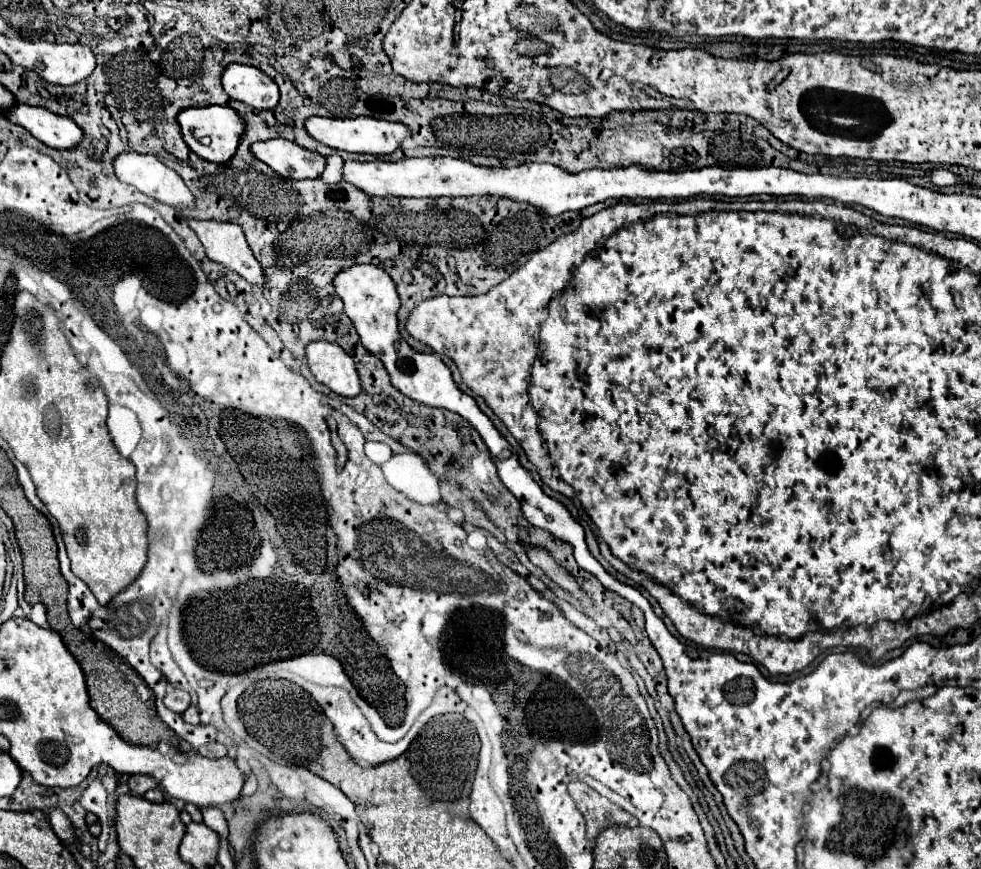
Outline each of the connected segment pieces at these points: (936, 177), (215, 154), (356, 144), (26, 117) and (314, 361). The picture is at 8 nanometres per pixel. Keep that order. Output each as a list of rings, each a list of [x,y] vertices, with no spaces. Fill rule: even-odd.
[[[936,169],[932,173],[932,181],[938,187],[950,187],[950,185],[956,185],[960,181],[960,177],[954,175],[954,173],[950,173],[950,171],[946,171],[946,169]]]
[[[210,105],[210,107],[192,107],[192,109],[182,109],[176,115],[176,121],[180,125],[182,139],[192,151],[208,161],[214,163],[226,163],[238,147],[240,135],[244,131],[244,121],[232,111],[230,107],[220,107],[220,105]]]
[[[310,117],[304,121],[304,127],[310,137],[314,137],[318,143],[342,149],[350,153],[370,153],[370,155],[388,155],[398,149],[398,143],[410,135],[408,127],[400,123],[380,121],[374,117],[354,117],[354,119],[334,119],[334,117]]]
[[[14,103],[2,113],[8,121],[28,129],[38,141],[54,149],[72,149],[82,139],[80,127],[68,117],[60,117],[44,107],[32,107],[24,103]]]
[[[312,341],[306,345],[306,357],[316,381],[330,387],[334,393],[356,397],[362,391],[356,363],[340,345],[330,341]]]

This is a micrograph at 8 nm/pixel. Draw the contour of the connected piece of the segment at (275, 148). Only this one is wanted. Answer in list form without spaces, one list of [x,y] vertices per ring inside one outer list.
[[[270,139],[252,143],[252,155],[264,161],[284,179],[316,179],[324,171],[324,157],[302,149],[288,139]]]

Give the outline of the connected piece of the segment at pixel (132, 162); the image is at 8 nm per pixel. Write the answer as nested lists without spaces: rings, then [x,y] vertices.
[[[124,151],[114,161],[116,177],[128,185],[134,185],[138,191],[166,203],[172,207],[192,205],[194,195],[182,181],[182,177],[166,167],[156,155]]]

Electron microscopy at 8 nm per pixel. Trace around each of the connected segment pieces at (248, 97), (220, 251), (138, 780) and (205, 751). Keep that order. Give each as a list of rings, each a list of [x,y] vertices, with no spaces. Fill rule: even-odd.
[[[230,63],[222,71],[220,81],[230,99],[242,101],[254,109],[272,109],[280,99],[278,85],[264,71],[250,65]]]
[[[188,217],[186,221],[196,231],[206,249],[206,255],[212,261],[236,271],[248,283],[264,285],[264,273],[260,271],[260,263],[252,255],[252,249],[248,247],[242,229],[236,223],[216,219],[198,221],[192,217]]]
[[[132,775],[130,781],[128,781],[128,785],[130,785],[132,793],[136,793],[136,795],[144,795],[146,791],[158,787],[156,779],[152,779],[150,775]]]
[[[214,741],[214,743],[208,743],[208,745],[204,745],[204,747],[200,747],[200,753],[204,755],[204,757],[224,757],[226,755],[226,747],[222,745],[222,743],[218,743],[218,741]]]

